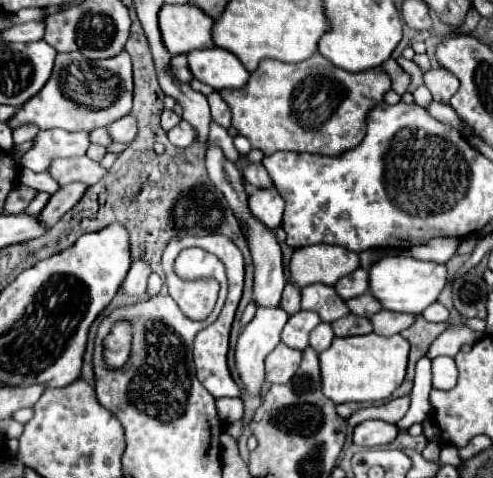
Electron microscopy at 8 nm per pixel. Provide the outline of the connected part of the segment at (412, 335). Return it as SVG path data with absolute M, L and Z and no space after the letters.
M422 314L416 316L414 324L406 330L402 330L400 334L410 342L410 358L408 358L408 372L406 378L402 382L402 386L392 394L392 396L404 396L412 390L412 380L414 380L414 366L416 362L426 356L430 344L438 338L438 334L442 334L448 328L448 322L440 322L440 324L430 324L426 322L426 318Z

